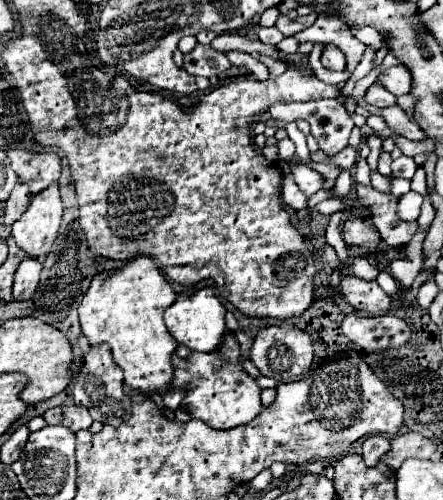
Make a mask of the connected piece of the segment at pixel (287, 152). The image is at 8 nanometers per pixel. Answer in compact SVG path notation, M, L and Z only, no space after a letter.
M281 139L279 143L277 143L277 147L279 147L279 157L281 159L285 159L285 161L289 161L293 155L295 155L295 145L291 143L291 139Z

